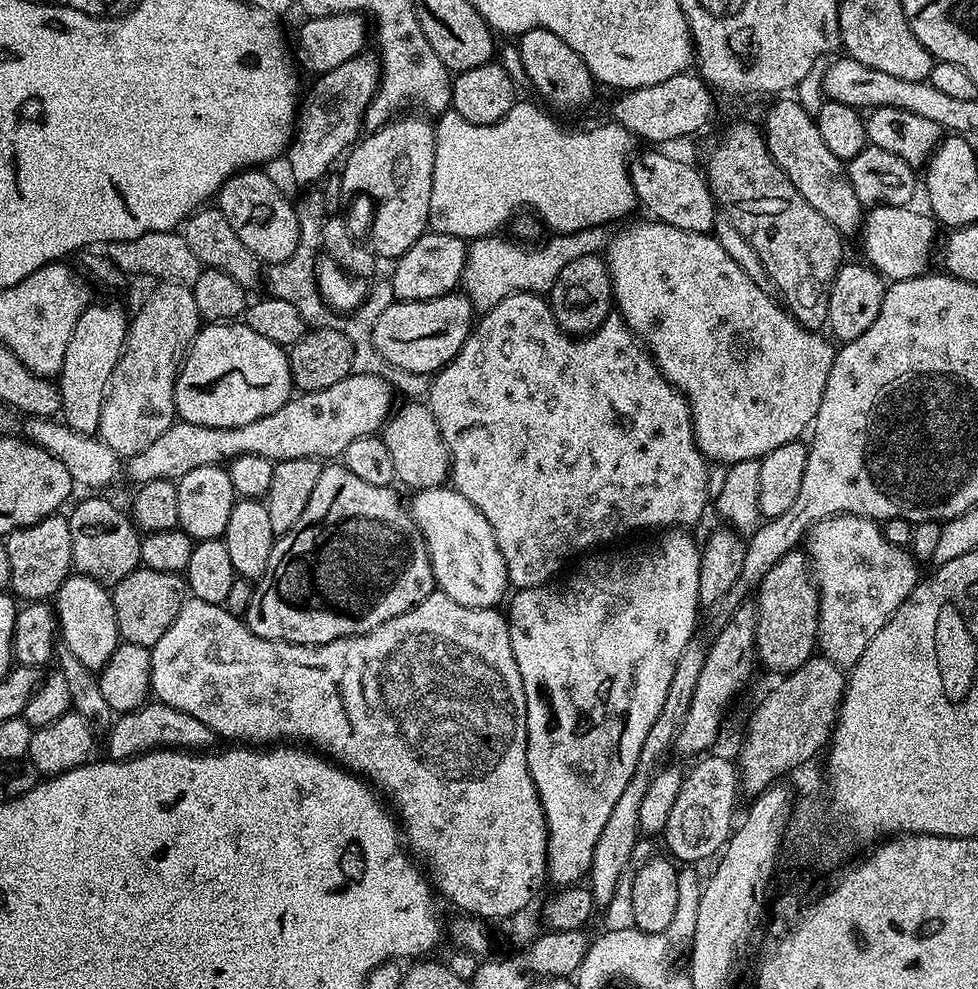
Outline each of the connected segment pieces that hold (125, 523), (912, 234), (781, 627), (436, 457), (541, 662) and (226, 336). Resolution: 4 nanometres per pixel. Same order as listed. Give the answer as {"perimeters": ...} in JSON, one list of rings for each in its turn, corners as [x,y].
{"perimeters":[[[[92,494],[89,500],[84,500],[73,512],[67,513],[68,525],[70,526],[70,550],[72,551],[73,569],[81,576],[88,576],[92,580],[105,586],[114,586],[126,578],[135,568],[141,567],[140,542],[141,533],[138,531],[131,515],[120,508],[115,508],[108,500],[99,500],[99,495]]],[[[886,206],[868,208],[863,213],[858,241],[864,247],[863,259],[875,268],[885,281],[905,280],[923,276],[929,271],[928,255],[932,252],[932,243],[936,240],[938,224],[927,211],[915,212],[915,207]]],[[[793,550],[762,577],[754,592],[756,605],[756,651],[755,659],[760,660],[772,672],[787,674],[798,670],[814,655],[818,648],[818,618],[820,617],[820,594],[816,591],[816,581],[812,579],[810,561],[803,551]]],[[[424,402],[404,404],[399,408],[400,405],[384,421],[382,429],[397,481],[411,490],[441,487],[449,479],[452,459],[448,456],[448,447],[438,430],[434,414]]],[[[668,530],[663,533],[660,548],[652,548],[649,552],[640,552],[637,556],[600,556],[597,560],[588,560],[568,581],[564,588],[541,586],[538,588],[522,588],[515,593],[512,605],[506,608],[510,646],[514,650],[514,662],[518,662],[518,674],[522,674],[522,690],[526,694],[526,730],[528,731],[528,769],[530,778],[534,778],[534,786],[538,790],[538,798],[542,802],[542,810],[548,827],[548,875],[547,879],[556,886],[576,886],[585,879],[591,870],[591,859],[598,843],[599,834],[610,819],[611,810],[618,803],[622,790],[630,782],[638,765],[642,742],[654,725],[655,719],[662,711],[674,668],[678,658],[686,650],[686,646],[697,635],[696,615],[702,611],[698,594],[698,578],[700,577],[700,558],[702,555],[698,544],[695,544],[684,530]]],[[[243,322],[205,323],[176,376],[174,402],[180,420],[194,426],[233,428],[274,414],[294,395],[289,353]]]]}

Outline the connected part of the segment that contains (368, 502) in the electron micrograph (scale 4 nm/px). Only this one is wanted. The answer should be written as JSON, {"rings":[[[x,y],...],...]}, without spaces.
{"rings":[[[325,466],[317,484],[314,485],[314,494],[310,494],[310,502],[306,502],[306,510],[302,510],[302,518],[294,522],[294,526],[287,534],[277,536],[276,543],[270,550],[270,562],[266,562],[266,570],[260,575],[259,580],[255,581],[250,606],[246,613],[248,629],[258,634],[258,638],[281,640],[287,644],[325,644],[334,642],[338,638],[372,632],[374,626],[382,626],[382,622],[390,622],[390,618],[406,614],[406,610],[418,606],[418,602],[422,602],[429,594],[437,591],[426,542],[412,520],[411,511],[406,507],[405,501],[404,504],[400,501],[396,490],[392,486],[370,486],[367,482],[362,482],[362,478],[350,474],[350,470],[346,470],[343,466]]]}

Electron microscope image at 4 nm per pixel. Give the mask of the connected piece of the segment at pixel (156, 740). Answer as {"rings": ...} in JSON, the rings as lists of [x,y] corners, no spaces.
{"rings":[[[149,702],[132,712],[117,715],[106,733],[106,739],[108,739],[107,759],[130,760],[133,756],[154,752],[157,748],[208,750],[215,745],[212,743],[217,743],[218,737],[210,730],[210,726],[202,726],[198,718],[182,710],[174,710],[174,706]]]}

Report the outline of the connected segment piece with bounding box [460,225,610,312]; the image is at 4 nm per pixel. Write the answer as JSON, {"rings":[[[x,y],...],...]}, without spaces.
{"rings":[[[607,225],[590,227],[574,233],[551,235],[548,242],[528,245],[520,242],[508,242],[493,234],[471,241],[468,249],[467,264],[461,276],[461,287],[473,307],[480,312],[488,311],[510,294],[518,292],[549,293],[558,274],[568,262],[591,255],[597,255],[607,249],[610,230]]]}

